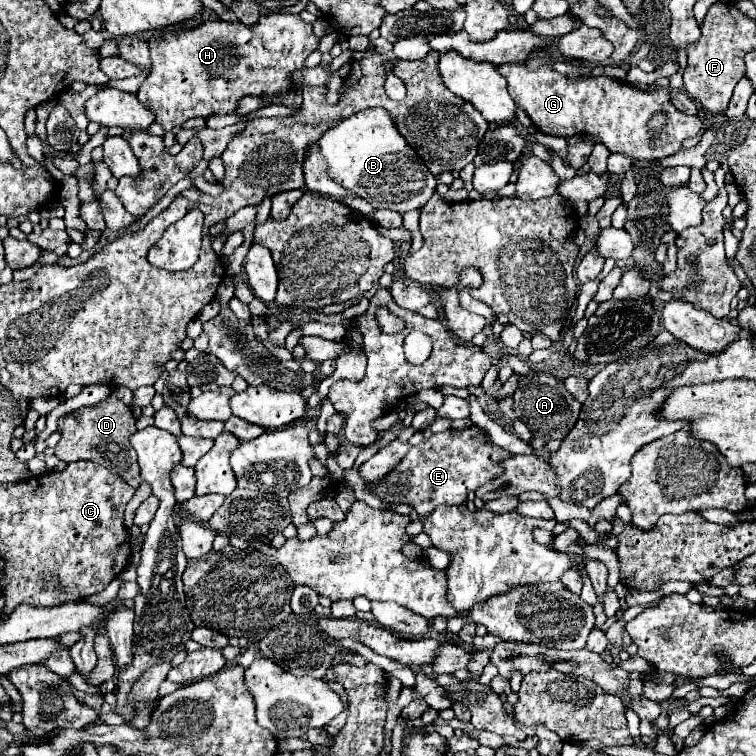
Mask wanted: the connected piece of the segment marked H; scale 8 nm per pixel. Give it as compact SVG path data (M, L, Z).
M271 13L271 15L265 15L261 17L261 21L257 21L255 25L247 27L243 23L227 23L227 21L221 21L221 19L209 19L209 21L203 21L201 25L197 27L191 27L191 29L179 29L179 31L163 31L163 33L157 33L149 39L149 49L151 49L151 71L145 79L145 83L139 87L137 91L137 99L155 115L155 121L165 129L165 131L171 131L173 127L185 123L187 119L193 119L193 117L203 117L203 119L209 119L213 115L227 115L227 113L235 113L241 97L245 95L257 95L257 97L281 97L281 95L287 95L293 91L293 73L297 71L303 71L305 69L305 59L309 57L311 51L315 51L319 47L319 37L313 33L313 27L309 23L305 23L299 15L289 15L289 13Z

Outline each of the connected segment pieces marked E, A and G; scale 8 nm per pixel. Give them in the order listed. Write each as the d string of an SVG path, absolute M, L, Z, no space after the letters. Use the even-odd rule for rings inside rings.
M477 425L467 429L449 429L433 435L417 447L411 447L399 467L393 469L387 479L373 489L373 493L387 503L409 503L417 513L431 513L441 503L465 503L471 491L493 481L505 471L503 461L509 457L513 457L513 453L489 443L485 431Z
M533 371L529 375L519 375L517 389L513 393L513 411L515 415L529 427L533 437L541 437L545 441L565 439L569 429L573 429L581 405L565 391L563 383L555 379L547 371Z
M507 63L497 65L497 71L507 79L513 101L523 107L539 131L559 137L597 135L611 153L621 153L631 159L649 161L675 155L681 151L683 141L695 137L703 127L699 117L689 117L673 107L669 97L671 87L657 87L653 93L645 93L611 77L579 77L577 81L571 81L569 77L557 73L553 65L541 65L533 71L527 63ZM657 111L667 111L669 121L661 135L651 143L647 121Z

